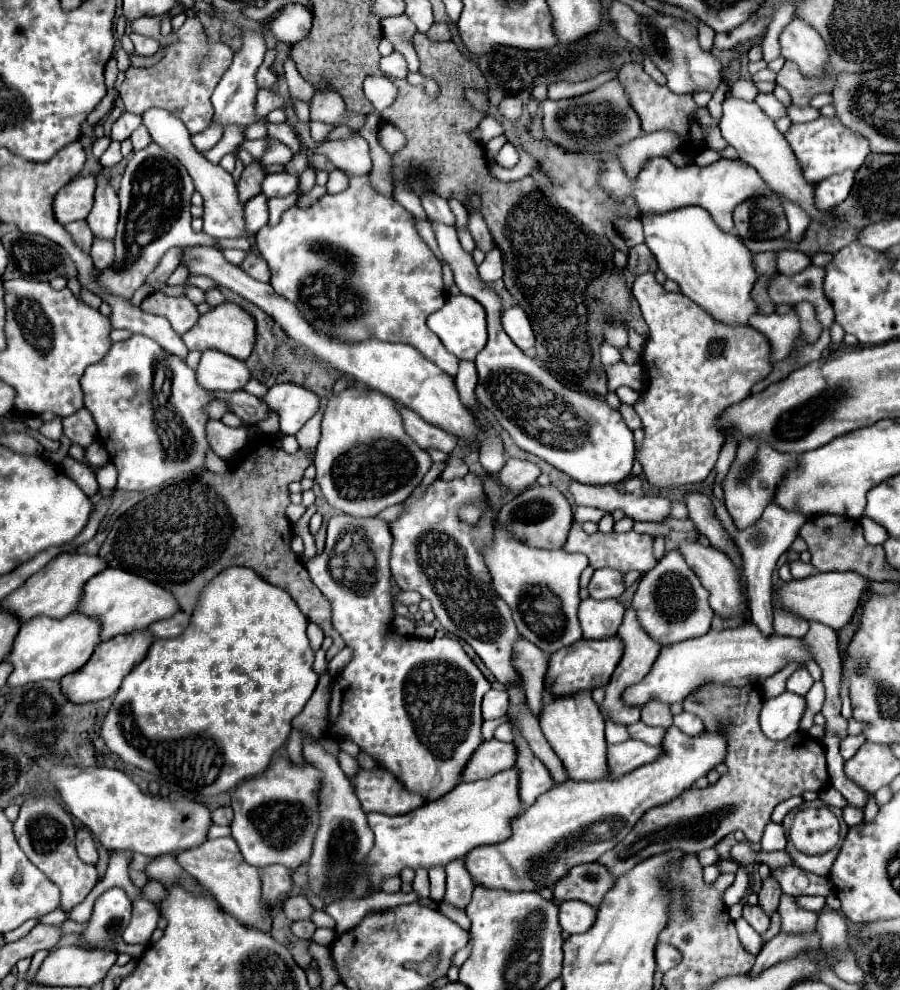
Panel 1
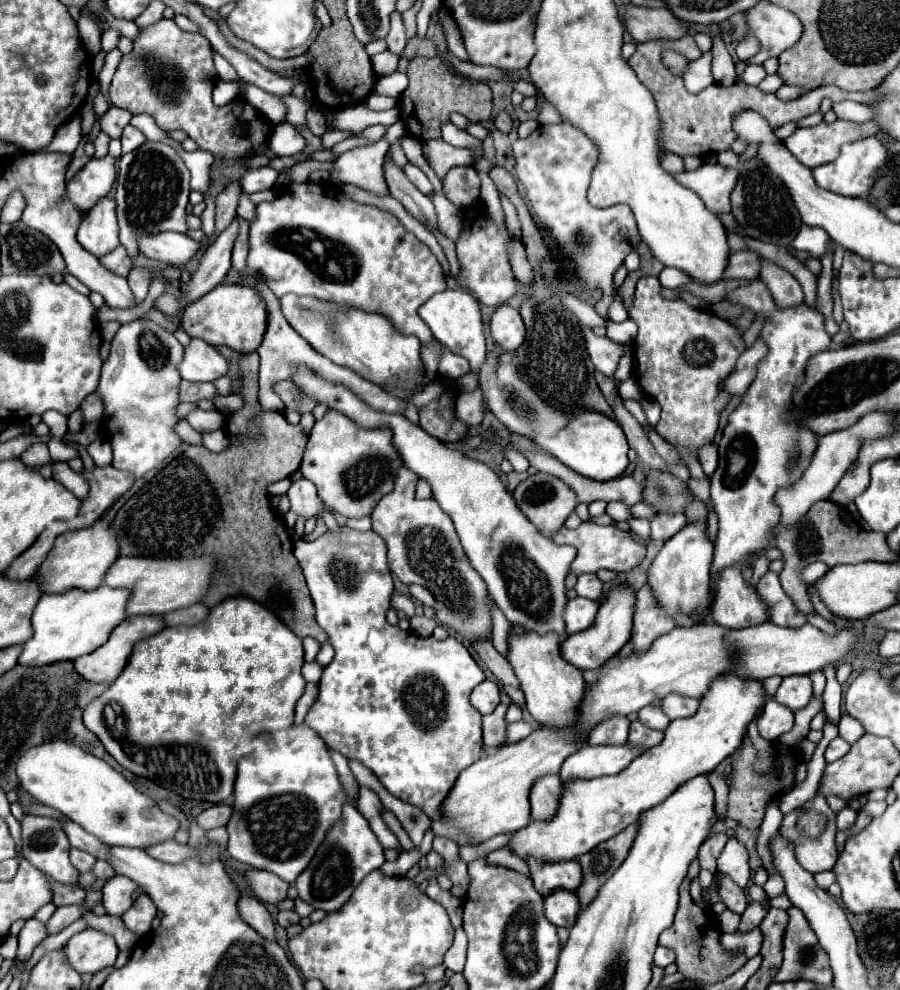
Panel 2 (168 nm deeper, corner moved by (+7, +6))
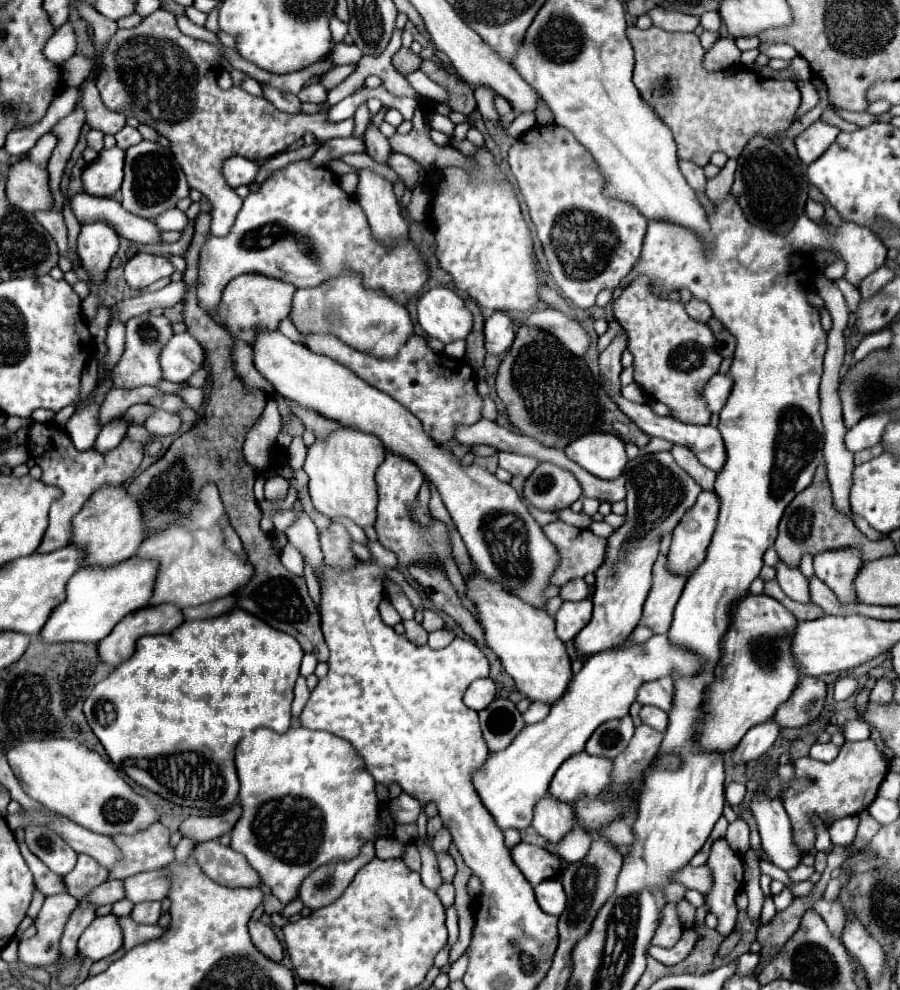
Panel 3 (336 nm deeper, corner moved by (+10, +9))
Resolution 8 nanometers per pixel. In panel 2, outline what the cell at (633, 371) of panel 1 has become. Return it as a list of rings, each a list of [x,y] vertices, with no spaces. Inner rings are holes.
[[[581,325],[581,335],[585,339],[585,349],[587,349],[589,359],[593,361],[595,369],[599,369],[607,377],[613,377],[613,373],[617,369],[617,363],[623,355],[631,355],[631,347],[617,345],[607,337],[597,337],[585,325]]]

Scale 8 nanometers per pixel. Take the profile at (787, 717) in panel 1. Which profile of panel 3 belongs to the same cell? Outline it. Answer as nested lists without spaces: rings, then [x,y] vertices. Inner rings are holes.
[[[774,718],[750,728],[734,750],[734,762],[748,762],[762,758],[766,750],[774,744],[778,734],[780,734],[780,726]]]

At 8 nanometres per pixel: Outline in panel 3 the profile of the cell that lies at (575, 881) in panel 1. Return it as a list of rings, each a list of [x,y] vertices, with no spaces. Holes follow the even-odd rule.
[[[520,842],[510,850],[510,854],[516,866],[522,870],[524,878],[532,886],[538,886],[542,880],[550,880],[558,876],[562,870],[562,860],[556,854],[534,844]]]

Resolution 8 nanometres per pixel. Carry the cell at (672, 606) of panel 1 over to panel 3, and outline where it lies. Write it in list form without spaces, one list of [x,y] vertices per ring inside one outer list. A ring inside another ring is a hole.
[[[702,492],[698,496],[696,504],[682,516],[680,524],[672,532],[672,546],[670,546],[668,558],[666,558],[668,572],[672,572],[674,576],[682,576],[682,578],[684,576],[690,578],[694,574],[694,570],[704,562],[716,522],[718,522],[718,496],[714,496],[714,492]]]

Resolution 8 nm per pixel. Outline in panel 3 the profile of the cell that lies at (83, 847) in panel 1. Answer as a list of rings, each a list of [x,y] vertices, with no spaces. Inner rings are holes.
[[[78,854],[78,864],[74,866],[74,870],[70,874],[64,876],[68,892],[78,900],[86,892],[90,892],[92,888],[102,884],[106,878],[108,878],[108,870],[102,868],[94,858],[90,858],[86,854]]]

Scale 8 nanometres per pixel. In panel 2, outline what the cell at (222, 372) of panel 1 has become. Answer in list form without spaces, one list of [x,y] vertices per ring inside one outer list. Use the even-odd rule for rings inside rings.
[[[191,339],[183,351],[183,361],[177,365],[181,379],[191,383],[213,381],[227,373],[225,357],[209,343],[201,339]]]

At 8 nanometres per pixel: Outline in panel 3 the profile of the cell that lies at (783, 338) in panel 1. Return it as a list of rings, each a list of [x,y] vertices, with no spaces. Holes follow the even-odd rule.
[[[716,374],[712,376],[712,380],[708,380],[704,388],[704,396],[710,412],[720,412],[720,408],[726,404],[730,396],[732,386],[734,386],[734,380],[730,378],[730,374]]]

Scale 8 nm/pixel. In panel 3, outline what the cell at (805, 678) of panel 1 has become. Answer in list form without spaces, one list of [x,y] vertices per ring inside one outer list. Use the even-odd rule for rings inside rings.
[[[800,678],[794,694],[778,706],[774,718],[782,728],[800,728],[820,716],[826,700],[826,684],[818,678]]]

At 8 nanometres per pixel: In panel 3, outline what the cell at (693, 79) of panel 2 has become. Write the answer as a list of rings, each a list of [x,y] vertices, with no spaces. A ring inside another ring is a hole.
[[[720,38],[702,58],[702,68],[708,72],[726,70],[734,64],[740,64],[740,50],[734,44],[734,38]]]

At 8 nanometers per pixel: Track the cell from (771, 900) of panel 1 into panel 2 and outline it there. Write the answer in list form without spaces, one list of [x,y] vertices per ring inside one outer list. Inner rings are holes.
[[[751,903],[745,913],[741,915],[741,923],[737,927],[739,933],[749,933],[751,929],[759,927],[759,923],[763,921],[765,913],[769,911],[769,903]]]

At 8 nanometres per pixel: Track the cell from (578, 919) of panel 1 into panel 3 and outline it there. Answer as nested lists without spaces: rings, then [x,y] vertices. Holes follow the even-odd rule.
[[[558,878],[544,880],[542,884],[538,884],[534,888],[534,892],[536,892],[536,900],[538,900],[540,908],[546,914],[560,916],[564,912],[564,908],[566,908],[566,894],[564,894],[564,888],[562,888]]]

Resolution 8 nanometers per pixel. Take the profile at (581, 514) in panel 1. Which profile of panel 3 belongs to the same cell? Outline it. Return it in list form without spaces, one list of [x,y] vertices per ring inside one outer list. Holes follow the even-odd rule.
[[[530,506],[530,514],[538,520],[538,524],[540,524],[540,526],[544,526],[544,524],[550,524],[550,522],[556,522],[556,520],[558,520],[558,514],[556,514],[556,512],[542,512],[542,510],[536,510],[536,508],[532,508],[532,506]]]

